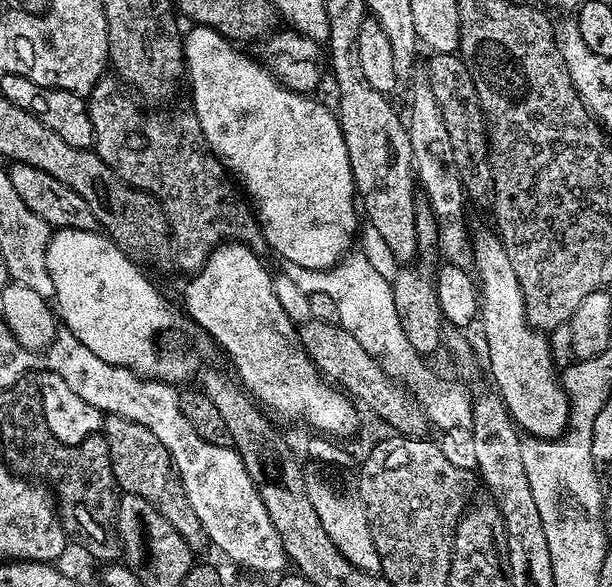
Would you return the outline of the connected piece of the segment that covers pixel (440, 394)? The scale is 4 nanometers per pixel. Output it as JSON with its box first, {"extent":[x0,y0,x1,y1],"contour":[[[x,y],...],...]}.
{"extent":[307,254,472,432],"contour":[[[349,254],[344,257],[340,263],[332,268],[323,270],[312,270],[307,273],[307,283],[310,285],[312,292],[325,292],[330,294],[330,298],[334,298],[334,306],[338,306],[338,314],[336,320],[339,327],[346,329],[350,334],[354,334],[354,338],[358,338],[362,350],[366,350],[366,354],[370,354],[378,362],[378,366],[382,366],[382,370],[386,370],[386,374],[392,377],[398,384],[403,384],[416,401],[422,406],[422,410],[428,415],[429,425],[441,428],[444,432],[456,432],[459,428],[464,430],[472,427],[472,400],[460,388],[455,388],[450,381],[444,376],[439,376],[432,368],[427,368],[425,361],[414,350],[414,346],[410,346],[410,341],[406,339],[406,333],[402,331],[402,322],[398,322],[398,310],[394,310],[394,294],[392,293],[392,280],[384,277],[370,261],[364,256],[355,256]]]}

